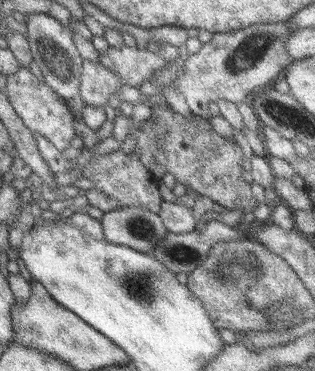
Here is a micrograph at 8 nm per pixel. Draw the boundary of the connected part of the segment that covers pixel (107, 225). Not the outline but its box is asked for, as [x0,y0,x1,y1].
[99,206,167,253]

